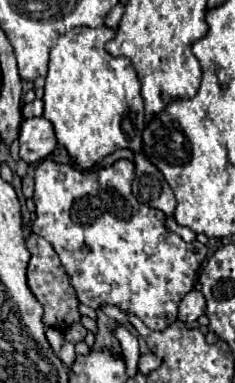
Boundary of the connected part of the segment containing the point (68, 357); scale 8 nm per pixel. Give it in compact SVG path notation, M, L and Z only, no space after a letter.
M64 341L64 345L62 345L62 351L58 353L58 357L62 359L62 363L64 363L66 367L70 367L70 365L74 363L74 359L76 359L76 353L74 353L74 345L72 345L70 341Z

